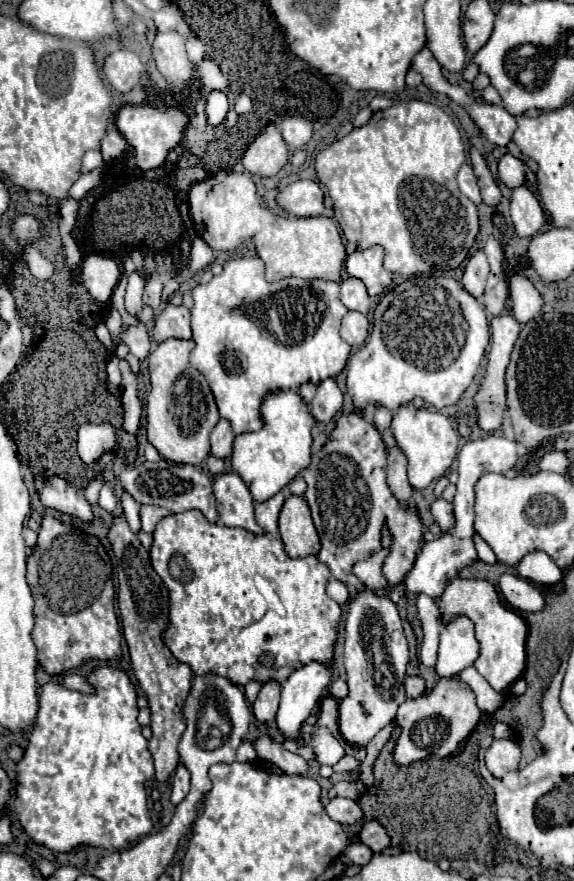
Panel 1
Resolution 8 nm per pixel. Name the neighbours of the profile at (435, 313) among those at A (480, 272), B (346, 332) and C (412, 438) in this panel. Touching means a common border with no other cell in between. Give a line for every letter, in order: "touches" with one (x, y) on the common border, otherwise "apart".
A: touches (469, 293)
B: touches (366, 338)
C: touches (401, 406)

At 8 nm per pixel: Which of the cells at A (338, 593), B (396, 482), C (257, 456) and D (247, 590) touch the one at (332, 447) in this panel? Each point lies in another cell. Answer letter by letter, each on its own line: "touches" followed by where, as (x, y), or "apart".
A: touches (341, 581)
B: touches (389, 486)
C: touches (307, 466)
D: touches (325, 564)

